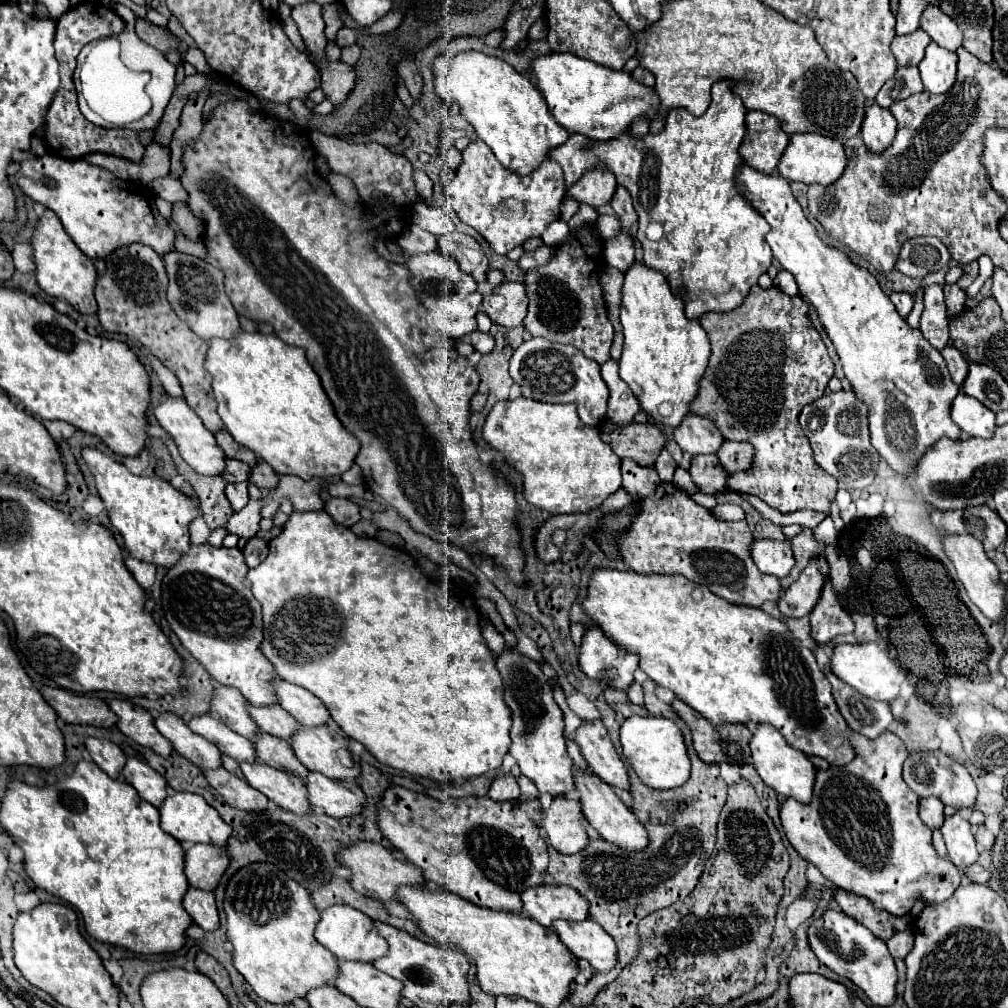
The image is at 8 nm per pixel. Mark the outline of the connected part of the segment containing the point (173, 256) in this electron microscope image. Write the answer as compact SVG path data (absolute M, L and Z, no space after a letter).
M170 250L168 254L162 256L166 274L168 274L168 290L166 290L166 300L176 312L176 316L200 338L210 340L210 338L230 338L236 334L240 328L238 316L232 304L228 304L228 296L224 292L224 272L210 262L182 254L176 250Z

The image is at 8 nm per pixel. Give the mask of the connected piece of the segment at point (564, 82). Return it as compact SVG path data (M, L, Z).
M544 54L530 62L530 74L536 88L542 92L550 114L570 134L578 132L596 140L610 140L620 136L636 116L656 116L660 100L652 88L636 82L628 72L608 70L592 60L582 60L574 54Z

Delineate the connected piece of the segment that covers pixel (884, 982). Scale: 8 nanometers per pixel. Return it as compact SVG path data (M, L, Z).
M828 908L820 918L816 918L808 928L808 944L818 956L822 964L826 964L836 974L852 980L858 988L866 992L866 996L876 1006L888 1006L896 998L896 966L886 948L886 942L876 938L868 928L860 922L852 920L840 910Z

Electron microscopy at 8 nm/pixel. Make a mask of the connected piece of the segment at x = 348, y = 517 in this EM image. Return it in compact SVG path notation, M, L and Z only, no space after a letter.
M330 498L326 502L326 508L324 508L336 524L342 524L342 526L352 526L356 522L360 522L360 506L356 502L352 502L350 498Z

